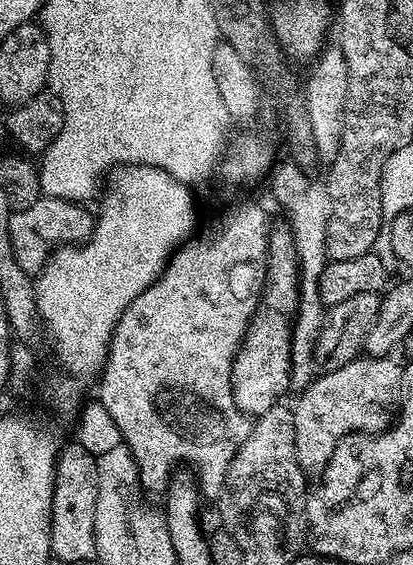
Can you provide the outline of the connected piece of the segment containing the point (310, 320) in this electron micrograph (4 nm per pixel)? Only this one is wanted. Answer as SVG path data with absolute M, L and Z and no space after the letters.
M283 160L279 165L276 163L269 172L269 188L276 202L287 214L287 226L292 230L298 262L298 301L292 332L290 370L290 387L297 392L304 391L315 378L314 343L325 320L325 305L320 292L321 276L329 263L326 254L326 228L331 210L330 195L322 181L315 181L310 176L312 175L306 169L290 160Z

